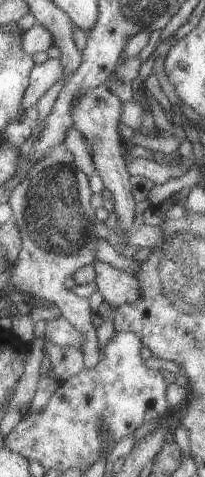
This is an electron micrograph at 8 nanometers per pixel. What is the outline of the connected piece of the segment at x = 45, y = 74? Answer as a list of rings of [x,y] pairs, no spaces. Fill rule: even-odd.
[[[50,58],[46,63],[36,64],[31,73],[31,82],[23,99],[25,109],[31,108],[46,95],[46,91],[58,83],[58,79],[65,75],[61,58]]]

